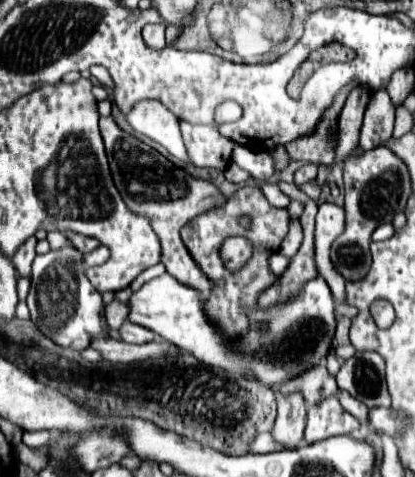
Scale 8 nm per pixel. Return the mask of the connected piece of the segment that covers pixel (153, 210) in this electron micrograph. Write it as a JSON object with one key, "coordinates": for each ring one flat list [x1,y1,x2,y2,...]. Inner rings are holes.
{"coordinates":[[112,116,100,118,100,132,106,144,106,156,110,162,114,184,122,200,126,202,126,206,132,212,142,214,150,220,156,236,160,238,160,246,162,246,160,262,166,266,166,272,174,276,180,284,188,288,196,288,200,294,208,294,208,290,212,288,212,282,202,274,202,270,196,266,186,246,182,244,180,228,192,218,208,210,222,208,228,202,228,196,224,196,214,182,188,174,188,170,172,164,152,146,144,144,136,136,118,128]]}

